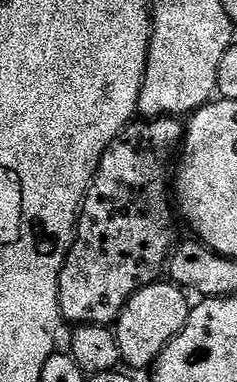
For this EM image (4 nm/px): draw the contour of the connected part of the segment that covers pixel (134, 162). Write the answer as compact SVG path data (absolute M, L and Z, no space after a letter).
M163 116L161 118L142 118L137 122L131 122L126 127L125 134L119 136L117 140L113 140L108 146L108 150L98 167L98 172L94 175L94 181L90 184L89 190L86 191L86 201L82 203L82 210L78 214L78 226L74 233L74 245L70 248L70 252L66 256L66 264L63 266L62 273L60 274L60 310L62 311L63 321L69 322L71 320L71 325L74 326L84 324L113 325L129 300L141 288L146 288L150 284L159 283L161 276L158 275L161 272L163 275L167 271L168 257L172 252L172 243L170 244L170 204L172 208L172 200L171 197L170 200L166 197L166 179L169 176L171 179L172 165L175 163L176 153L179 151L183 140L183 121L172 116Z

